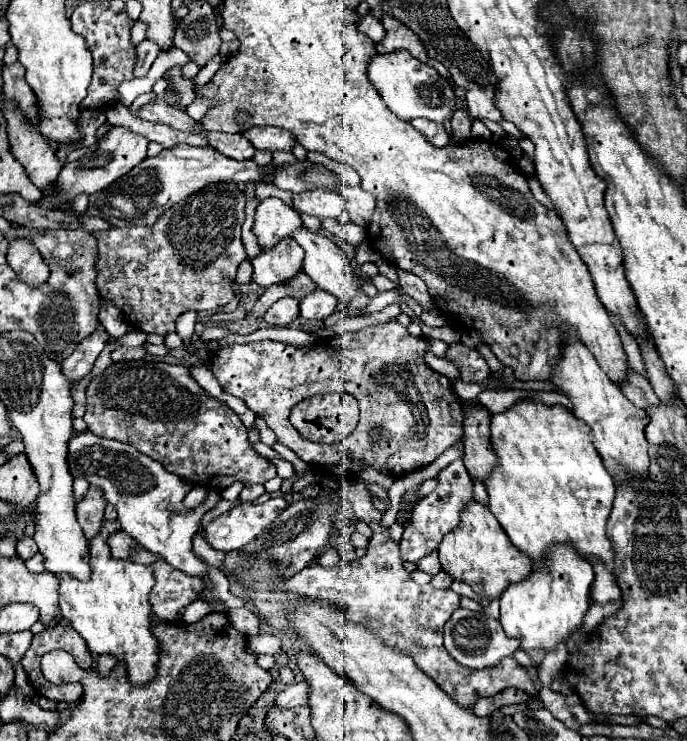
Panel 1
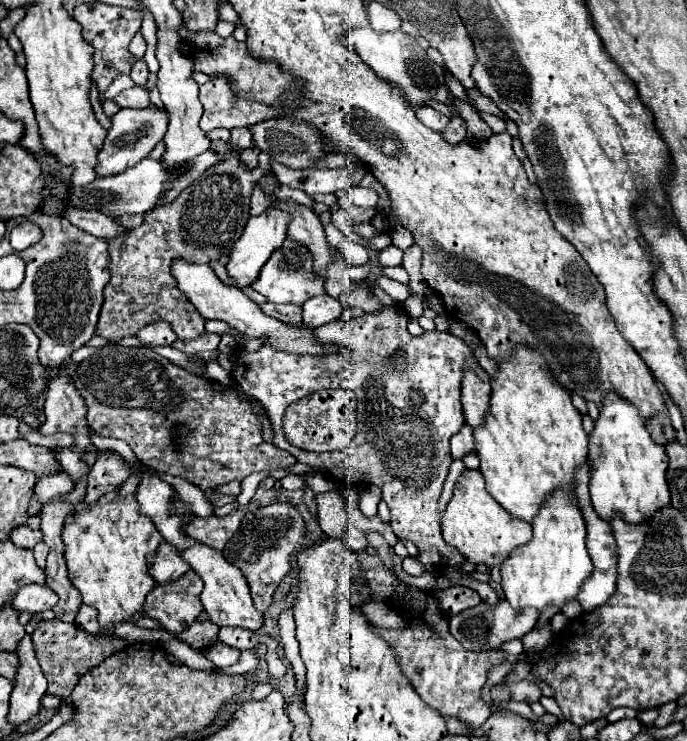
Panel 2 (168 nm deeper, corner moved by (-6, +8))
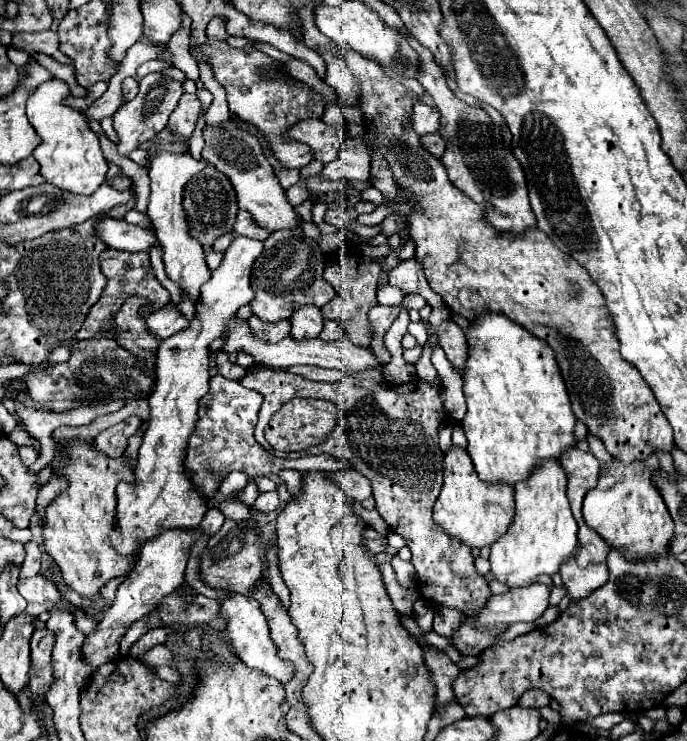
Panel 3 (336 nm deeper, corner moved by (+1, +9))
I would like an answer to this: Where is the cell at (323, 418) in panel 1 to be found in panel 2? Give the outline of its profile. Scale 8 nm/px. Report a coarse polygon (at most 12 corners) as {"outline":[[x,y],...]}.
{"outline":[[317,390],[285,410],[303,450],[343,450],[357,432],[357,396]]}

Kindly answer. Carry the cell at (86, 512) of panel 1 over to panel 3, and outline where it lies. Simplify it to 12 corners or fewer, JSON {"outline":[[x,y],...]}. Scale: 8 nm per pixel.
{"outline":[[132,415],[126,421],[102,431],[96,449],[118,457],[136,433],[142,419]]}

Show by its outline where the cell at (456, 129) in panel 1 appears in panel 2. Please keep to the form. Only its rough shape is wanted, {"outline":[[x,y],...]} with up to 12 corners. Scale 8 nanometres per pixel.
{"outline":[[453,116],[443,130],[447,142],[461,142],[467,134],[465,120]]}

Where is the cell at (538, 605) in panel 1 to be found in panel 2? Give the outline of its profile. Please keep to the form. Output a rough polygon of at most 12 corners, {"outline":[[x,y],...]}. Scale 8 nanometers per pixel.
{"outline":[[563,492],[501,568],[515,608],[563,606],[591,576],[585,520]]}

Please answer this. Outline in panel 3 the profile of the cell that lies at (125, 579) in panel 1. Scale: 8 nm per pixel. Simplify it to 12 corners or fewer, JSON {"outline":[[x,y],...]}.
{"outline":[[68,439],[44,549],[92,597],[136,563],[110,545],[126,453]]}

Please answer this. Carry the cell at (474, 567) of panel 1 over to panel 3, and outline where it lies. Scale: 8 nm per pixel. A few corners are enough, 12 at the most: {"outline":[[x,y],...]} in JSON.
{"outline":[[466,449],[444,453],[434,521],[468,547],[500,539],[514,489],[478,479]]}

